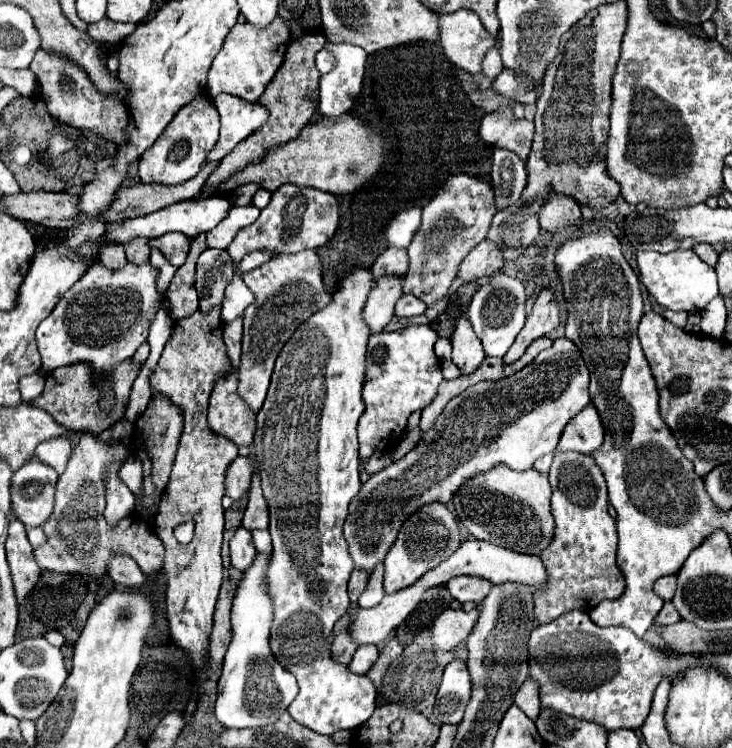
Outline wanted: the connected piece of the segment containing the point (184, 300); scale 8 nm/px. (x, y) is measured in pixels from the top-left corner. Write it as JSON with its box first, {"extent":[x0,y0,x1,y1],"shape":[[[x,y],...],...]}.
{"extent":[165,233,207,321],"shape":[[[201,233],[199,237],[193,237],[191,241],[191,249],[189,249],[189,257],[187,261],[177,269],[165,297],[169,299],[169,317],[173,321],[179,321],[183,317],[189,317],[191,313],[197,311],[197,291],[193,287],[195,283],[195,267],[197,267],[197,257],[207,249],[207,241],[205,241],[205,233]]]}

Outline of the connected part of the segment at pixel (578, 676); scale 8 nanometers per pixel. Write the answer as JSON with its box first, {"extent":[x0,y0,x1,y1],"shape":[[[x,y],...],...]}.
{"extent":[529,611,695,731],"shape":[[[571,611],[571,613],[565,613],[561,615],[559,619],[547,623],[547,625],[541,625],[537,627],[531,637],[529,637],[529,675],[535,677],[539,681],[539,689],[541,689],[541,705],[543,707],[549,707],[549,709],[555,709],[555,711],[561,711],[565,715],[571,715],[571,717],[581,717],[581,719],[587,719],[587,721],[595,721],[599,725],[603,725],[607,731],[615,731],[615,729],[639,729],[645,721],[645,717],[649,715],[649,709],[651,709],[651,701],[653,701],[653,691],[655,687],[659,685],[661,679],[667,679],[671,681],[675,677],[675,673],[679,673],[679,669],[685,669],[689,663],[695,661],[695,655],[671,655],[669,659],[665,659],[665,655],[653,647],[649,647],[647,643],[643,643],[643,639],[635,637],[629,629],[623,629],[623,627],[607,627],[607,629],[601,629],[597,627],[587,613],[583,611]]]}

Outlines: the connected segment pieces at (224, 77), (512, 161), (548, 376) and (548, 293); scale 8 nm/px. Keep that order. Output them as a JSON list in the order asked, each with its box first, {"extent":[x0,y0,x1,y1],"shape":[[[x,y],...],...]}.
[{"extent":[207,17,291,101],"shape":[[[281,17],[271,21],[267,29],[255,29],[249,21],[235,23],[231,33],[227,35],[223,49],[217,53],[207,79],[207,93],[211,97],[217,97],[221,93],[237,95],[245,101],[257,101],[259,95],[265,91],[267,83],[273,79],[275,71],[283,63],[283,55],[287,51],[287,45],[291,43],[290,31]]]},{"extent":[491,147,527,209],"shape":[[[495,147],[491,179],[493,179],[493,191],[495,191],[495,205],[497,209],[503,209],[519,199],[527,183],[525,163],[513,151]]]},{"extent":[345,337,591,573],"shape":[[[561,337],[553,341],[551,349],[541,351],[535,357],[535,361],[531,361],[531,365],[523,367],[511,377],[499,381],[481,381],[463,391],[461,395],[453,397],[435,421],[435,425],[427,431],[419,447],[409,451],[403,459],[385,467],[381,473],[371,475],[369,481],[357,493],[357,497],[351,501],[349,515],[345,521],[345,539],[349,543],[349,553],[355,561],[355,567],[371,573],[373,567],[385,559],[389,547],[397,537],[399,525],[411,513],[415,513],[415,509],[431,501],[447,503],[469,477],[483,473],[497,463],[505,463],[515,471],[525,471],[533,467],[537,457],[553,453],[567,421],[589,405],[591,399],[587,389],[589,371],[583,363],[583,357],[567,337]]]},{"extent":[503,287,559,363],"shape":[[[545,287],[537,297],[531,315],[527,317],[525,327],[521,329],[521,333],[517,335],[515,343],[511,345],[511,349],[507,351],[507,355],[503,359],[507,363],[517,361],[521,357],[521,353],[529,347],[531,341],[547,335],[557,325],[559,325],[559,305],[557,305],[557,299],[555,299],[555,291]]]}]

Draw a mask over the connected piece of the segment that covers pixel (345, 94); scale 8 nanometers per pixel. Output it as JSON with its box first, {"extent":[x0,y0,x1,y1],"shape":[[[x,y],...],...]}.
{"extent":[319,43,367,117],"shape":[[[327,43],[327,47],[333,49],[337,65],[319,79],[319,111],[325,117],[339,117],[353,107],[353,101],[361,91],[367,53],[355,45],[337,47]]]}

